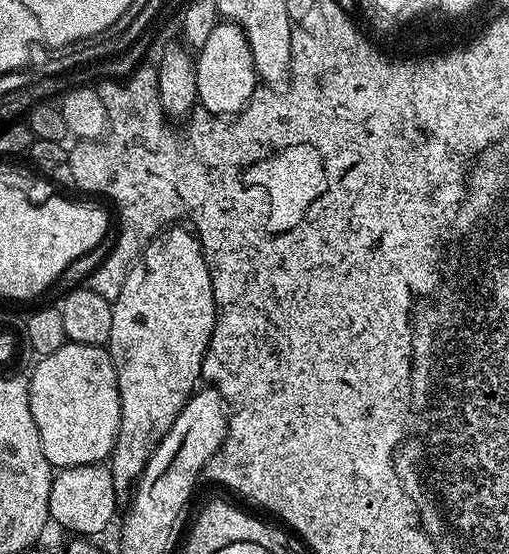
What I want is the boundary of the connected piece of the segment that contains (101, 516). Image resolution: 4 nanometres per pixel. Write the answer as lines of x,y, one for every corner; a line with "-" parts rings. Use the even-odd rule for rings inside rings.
105,463
62,467
53,477
49,498
49,518
54,524
58,523
63,530
73,531
69,533
74,536
97,537
93,535
107,530
109,522
113,518
114,520
118,518
117,502
119,496

